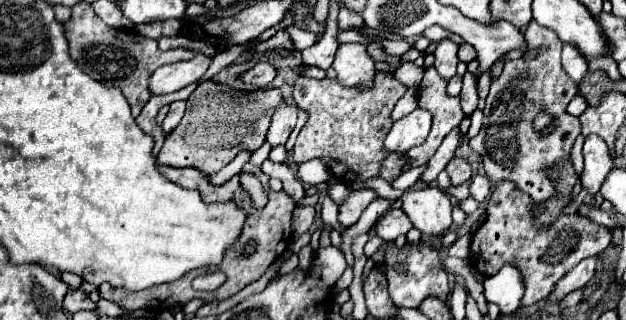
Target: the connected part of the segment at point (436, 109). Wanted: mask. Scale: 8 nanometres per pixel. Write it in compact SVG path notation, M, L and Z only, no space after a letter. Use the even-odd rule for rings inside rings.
M433 67L425 69L423 81L417 87L417 105L433 115L433 127L423 145L407 151L411 167L427 165L427 161L435 155L445 135L461 123L463 111L459 101L459 97L447 95L447 81L439 77L439 73Z

